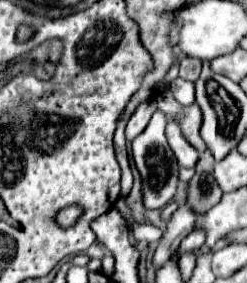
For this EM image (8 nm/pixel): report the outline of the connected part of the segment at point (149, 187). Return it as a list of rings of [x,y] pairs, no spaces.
[[[156,111],[148,123],[148,127],[132,141],[132,155],[134,155],[134,163],[142,175],[142,191],[144,191],[144,205],[152,207],[152,209],[160,209],[162,205],[166,205],[174,193],[176,193],[176,185],[178,185],[178,163],[176,157],[168,145],[168,139],[164,135],[166,129],[166,117],[162,111]]]

